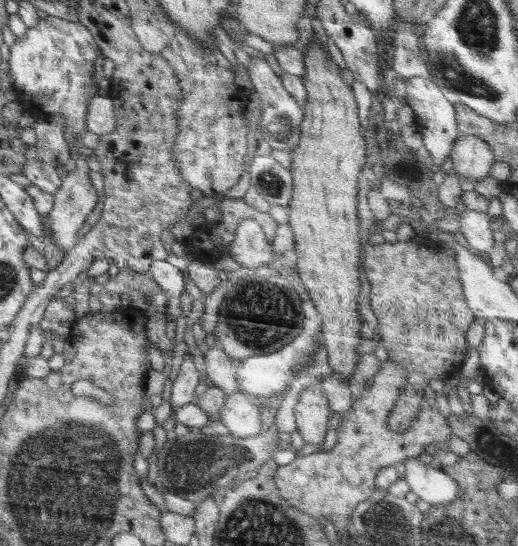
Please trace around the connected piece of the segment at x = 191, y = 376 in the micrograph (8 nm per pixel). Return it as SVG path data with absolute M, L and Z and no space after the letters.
M187 351L180 366L180 372L172 384L171 406L185 406L195 401L195 397L197 396L195 387L199 382L199 373L191 357L191 353Z

